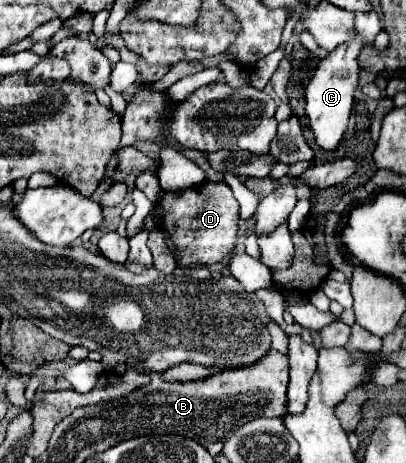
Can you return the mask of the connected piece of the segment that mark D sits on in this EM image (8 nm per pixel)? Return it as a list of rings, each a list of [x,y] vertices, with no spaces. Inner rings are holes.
[[[206,181],[198,187],[188,187],[188,191],[162,193],[158,207],[162,207],[162,213],[156,225],[166,231],[166,243],[178,267],[214,265],[236,249],[240,205],[226,183]]]

